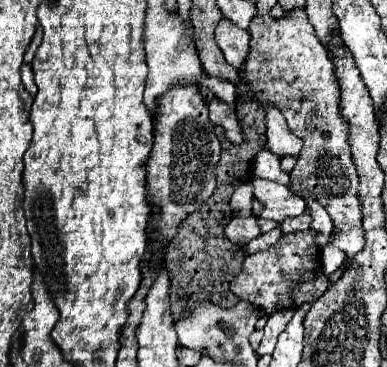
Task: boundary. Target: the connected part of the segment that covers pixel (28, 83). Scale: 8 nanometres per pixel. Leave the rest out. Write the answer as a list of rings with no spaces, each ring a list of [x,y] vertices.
[[[22,64],[22,84],[26,86],[26,90],[28,90],[32,96],[36,96],[38,88],[36,88],[36,84],[34,84],[34,74],[32,74],[30,64]]]

